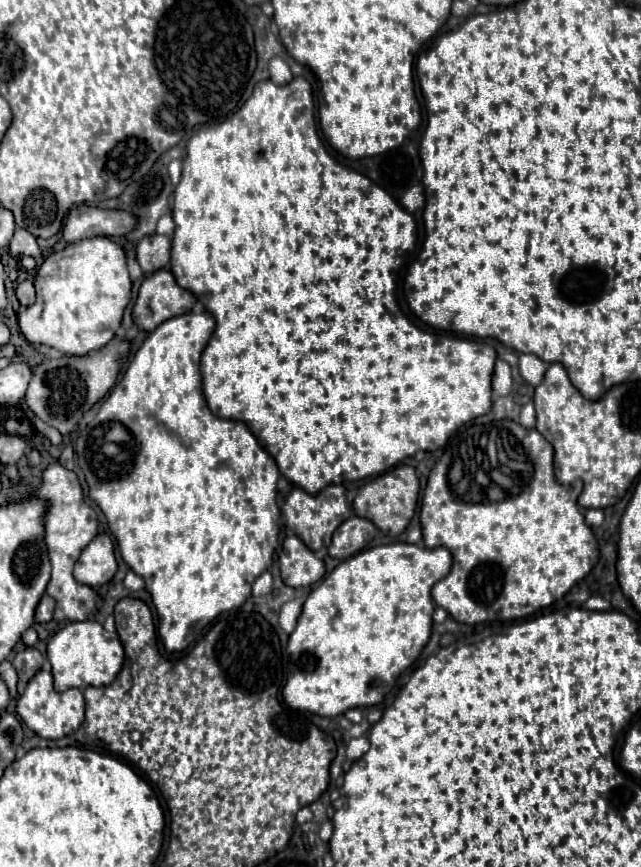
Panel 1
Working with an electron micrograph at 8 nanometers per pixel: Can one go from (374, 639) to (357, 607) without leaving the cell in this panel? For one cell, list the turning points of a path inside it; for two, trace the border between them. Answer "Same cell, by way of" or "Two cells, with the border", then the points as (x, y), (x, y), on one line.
Same cell, by way of (368, 644), (360, 618)

